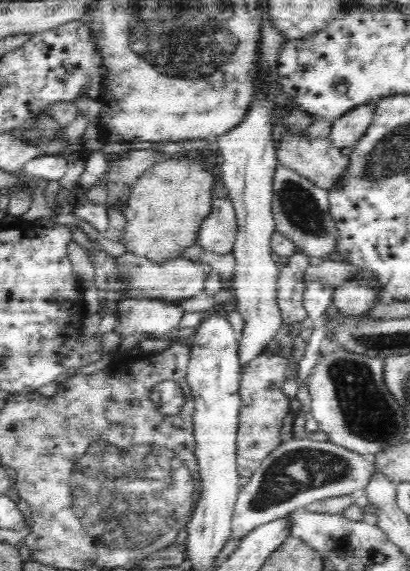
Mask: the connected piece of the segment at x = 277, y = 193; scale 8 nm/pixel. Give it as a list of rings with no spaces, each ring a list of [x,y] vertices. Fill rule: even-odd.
[[[278,165],[273,177],[271,210],[275,221],[275,231],[294,242],[297,251],[329,261],[332,253],[337,253],[338,228],[330,214],[328,191],[316,187],[295,171]]]

